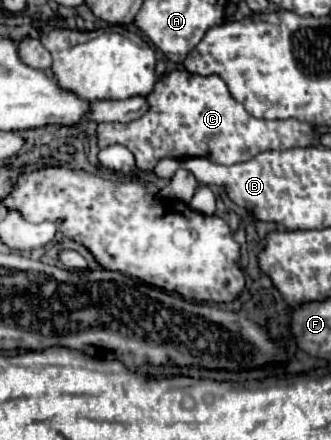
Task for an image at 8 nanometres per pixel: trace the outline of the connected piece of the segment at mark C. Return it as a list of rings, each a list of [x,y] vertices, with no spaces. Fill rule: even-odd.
[[[174,70],[158,78],[154,90],[146,96],[150,110],[128,124],[104,122],[98,124],[100,148],[122,144],[134,158],[142,172],[152,172],[162,158],[198,156],[220,164],[246,162],[266,150],[288,150],[296,146],[314,144],[314,128],[294,118],[288,120],[258,120],[230,96],[226,82],[220,76],[200,76],[188,70]]]

